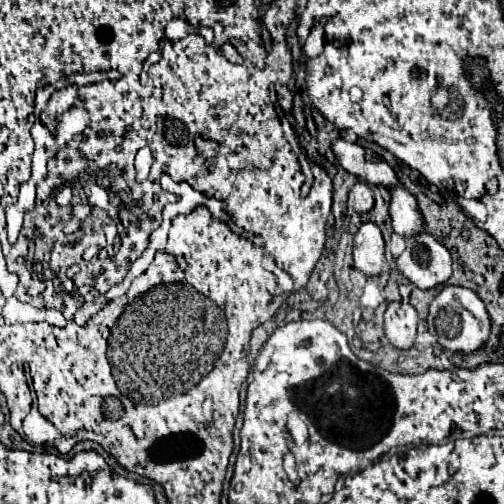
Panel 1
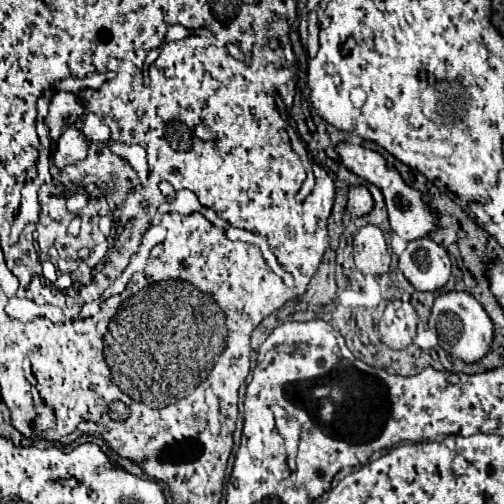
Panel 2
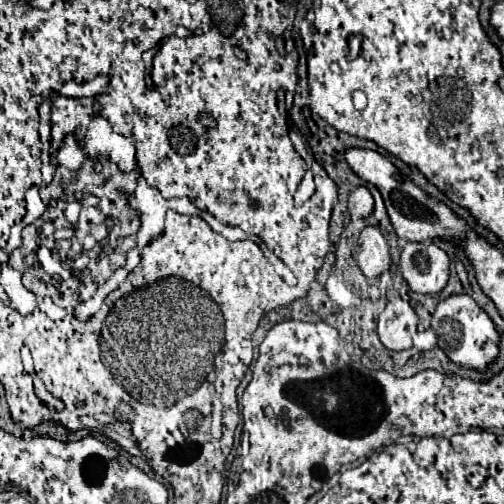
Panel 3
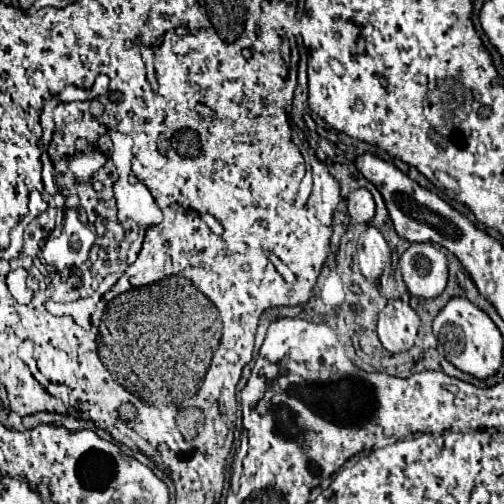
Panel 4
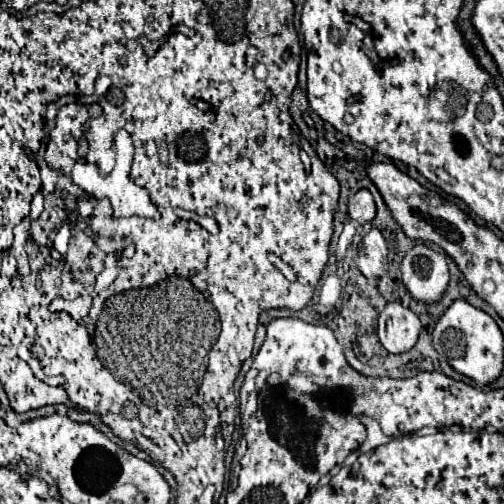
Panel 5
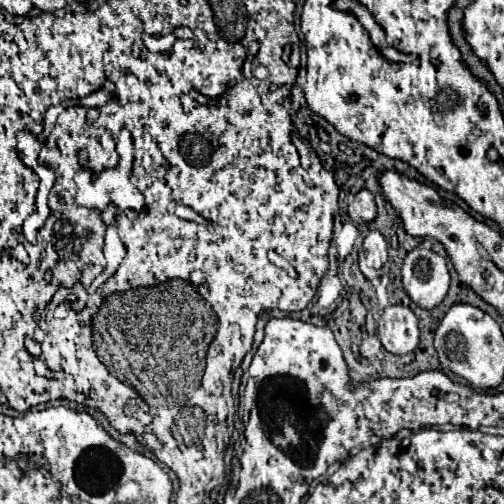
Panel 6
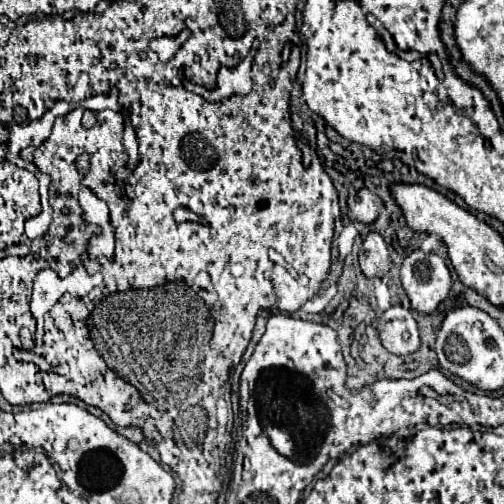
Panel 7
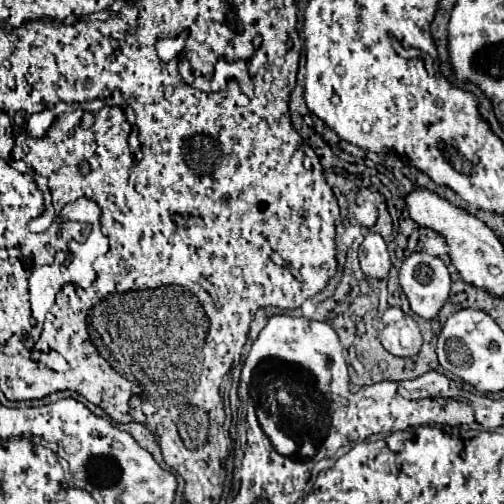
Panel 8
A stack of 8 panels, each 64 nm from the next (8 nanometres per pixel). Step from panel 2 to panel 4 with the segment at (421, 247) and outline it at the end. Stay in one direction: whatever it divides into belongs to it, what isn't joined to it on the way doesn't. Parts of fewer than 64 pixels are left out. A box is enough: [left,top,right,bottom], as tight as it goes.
[400,242,448,298]

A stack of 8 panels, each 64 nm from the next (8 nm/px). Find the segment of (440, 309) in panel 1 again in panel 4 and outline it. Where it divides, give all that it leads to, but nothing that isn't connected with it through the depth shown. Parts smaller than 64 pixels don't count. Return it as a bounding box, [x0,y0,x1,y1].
[434,298,502,378]

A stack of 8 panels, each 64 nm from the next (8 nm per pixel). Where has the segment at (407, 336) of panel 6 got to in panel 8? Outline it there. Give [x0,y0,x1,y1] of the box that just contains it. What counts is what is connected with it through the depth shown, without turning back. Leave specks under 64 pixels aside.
[380,308,422,356]

